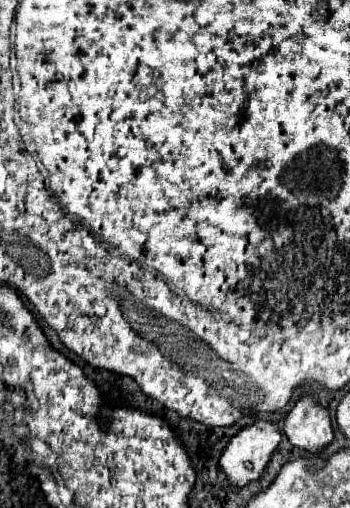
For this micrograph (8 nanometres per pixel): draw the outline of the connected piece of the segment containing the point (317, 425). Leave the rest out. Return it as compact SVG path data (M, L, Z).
M304 396L286 416L282 432L290 444L310 454L320 454L334 438L328 410L318 406L312 396Z

